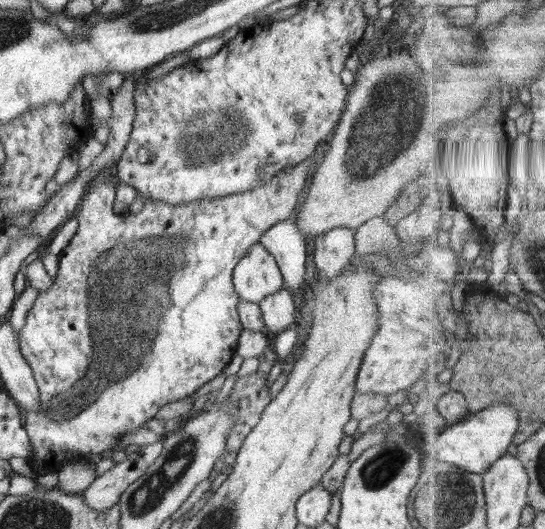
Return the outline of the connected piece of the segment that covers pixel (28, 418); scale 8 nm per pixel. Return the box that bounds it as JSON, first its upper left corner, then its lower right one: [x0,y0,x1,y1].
[19,149,324,475]

